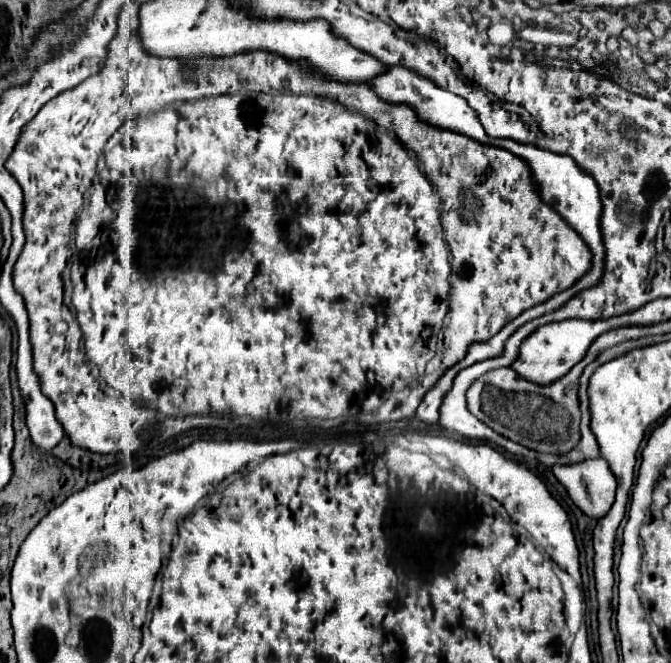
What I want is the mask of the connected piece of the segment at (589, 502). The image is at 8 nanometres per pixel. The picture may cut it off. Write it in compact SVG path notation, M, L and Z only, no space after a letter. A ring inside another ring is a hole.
M603 457L573 465L555 465L553 475L585 515L599 519L611 509L617 479Z

